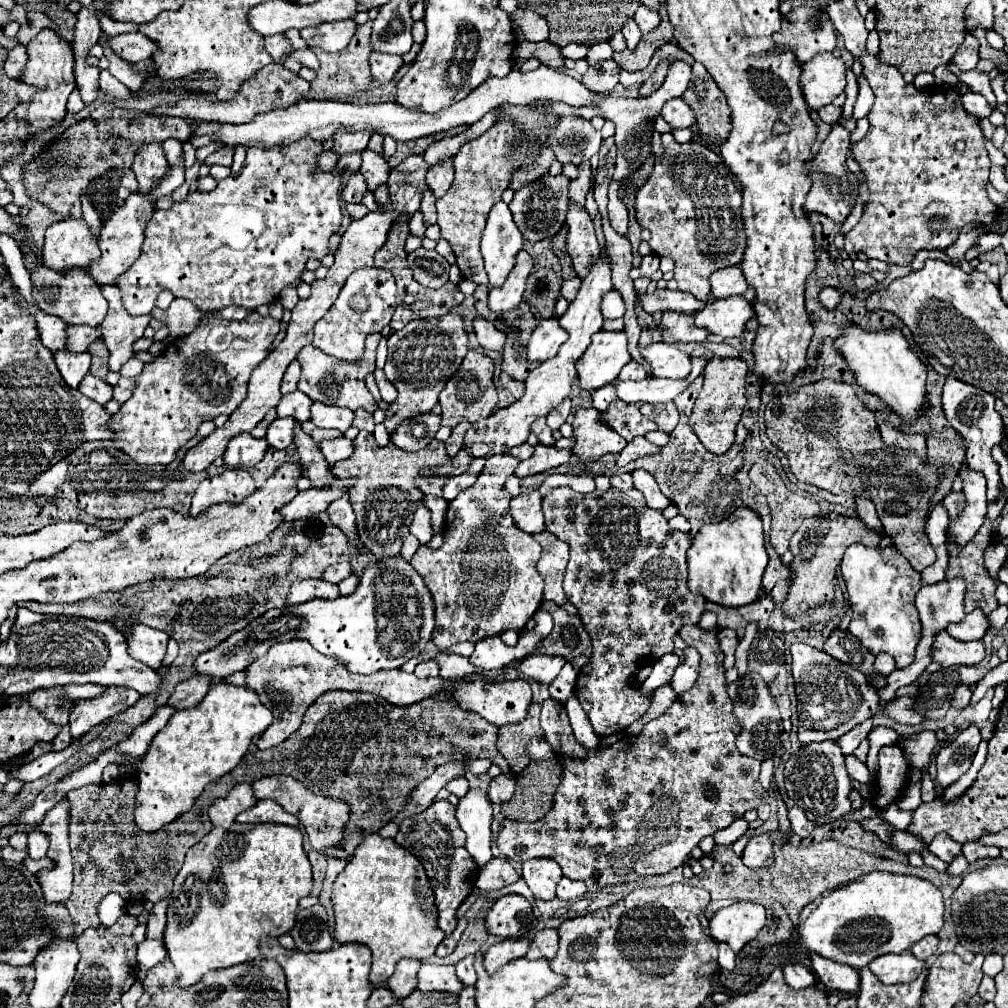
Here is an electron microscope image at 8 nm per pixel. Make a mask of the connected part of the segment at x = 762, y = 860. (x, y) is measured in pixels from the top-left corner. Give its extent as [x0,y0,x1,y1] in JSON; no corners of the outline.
[742,833,772,869]

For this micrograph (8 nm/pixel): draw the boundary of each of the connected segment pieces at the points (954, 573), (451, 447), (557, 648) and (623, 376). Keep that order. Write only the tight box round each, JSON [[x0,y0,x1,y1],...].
[[946,513,1002,613],[446,423,472,457],[532,601,592,671],[618,361,648,381]]

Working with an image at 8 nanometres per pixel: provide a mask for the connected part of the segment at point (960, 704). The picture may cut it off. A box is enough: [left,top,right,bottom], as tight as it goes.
[952,685,972,709]

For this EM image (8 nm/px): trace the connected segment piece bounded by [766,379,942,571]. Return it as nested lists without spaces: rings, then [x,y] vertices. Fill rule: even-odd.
[[[822,379],[798,389],[796,393],[784,393],[784,395],[774,397],[766,405],[766,429],[768,429],[768,439],[788,457],[790,471],[794,473],[798,481],[816,485],[834,495],[870,499],[876,505],[876,511],[886,529],[886,535],[894,539],[896,549],[910,561],[910,565],[916,571],[922,571],[936,561],[934,549],[926,537],[924,527],[926,527],[928,501],[938,487],[938,475],[942,471],[942,463],[936,461],[934,465],[928,465],[928,463],[918,461],[914,453],[906,453],[904,449],[884,445],[872,411],[868,411],[862,405],[852,385]]]

